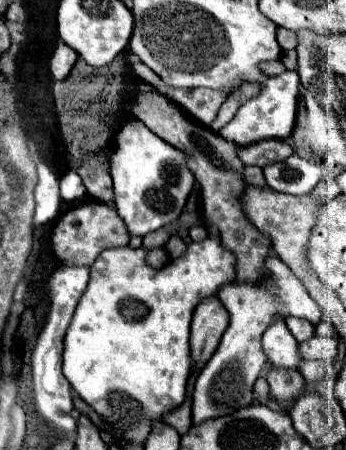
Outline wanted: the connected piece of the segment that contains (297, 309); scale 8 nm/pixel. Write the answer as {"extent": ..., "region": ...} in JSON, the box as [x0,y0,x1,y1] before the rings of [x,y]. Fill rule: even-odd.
{"extent":[193,254,323,424],"region":[[[271,254],[265,260],[267,276],[259,278],[257,282],[241,282],[241,284],[225,284],[217,298],[229,312],[231,320],[221,338],[219,348],[201,370],[195,392],[193,392],[193,424],[201,424],[207,418],[217,418],[231,414],[243,406],[249,406],[253,400],[253,384],[267,362],[267,356],[261,348],[261,336],[281,316],[297,316],[305,318],[313,324],[323,320],[323,312],[315,300],[307,294],[303,282],[275,256]]]}

